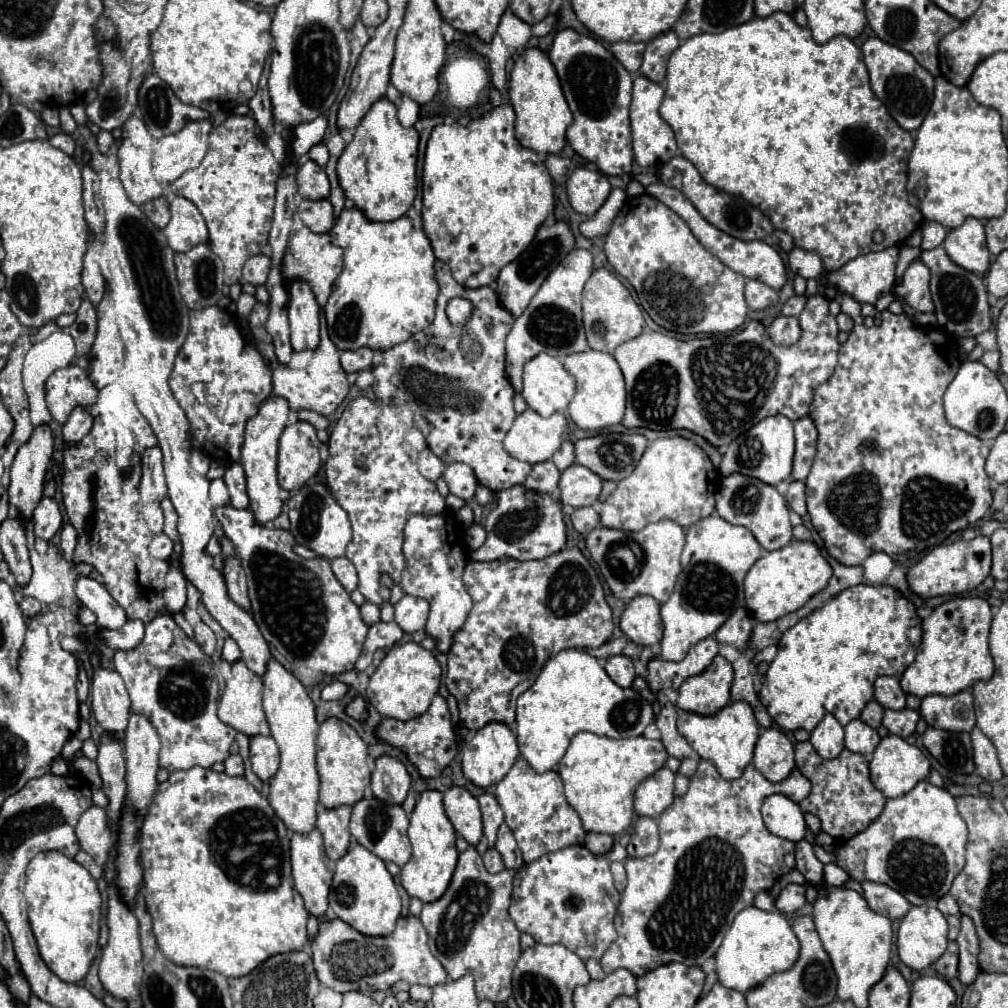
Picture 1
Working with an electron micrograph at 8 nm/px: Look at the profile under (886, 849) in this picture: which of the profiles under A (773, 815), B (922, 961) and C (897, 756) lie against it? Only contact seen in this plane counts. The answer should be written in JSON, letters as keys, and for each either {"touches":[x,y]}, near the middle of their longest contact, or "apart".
{"A":"apart","B":{"touches":[924,904]},"C":{"touches":[909,790]}}

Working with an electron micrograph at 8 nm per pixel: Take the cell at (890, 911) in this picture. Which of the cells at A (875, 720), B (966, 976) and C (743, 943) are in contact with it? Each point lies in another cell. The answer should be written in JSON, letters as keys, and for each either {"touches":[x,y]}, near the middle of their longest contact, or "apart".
{"A":"apart","B":"apart","C":"apart"}

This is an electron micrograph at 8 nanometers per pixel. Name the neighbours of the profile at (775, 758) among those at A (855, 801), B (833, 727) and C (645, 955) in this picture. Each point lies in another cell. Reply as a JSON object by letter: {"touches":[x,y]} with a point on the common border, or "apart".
{"A":{"touches":[794,755]},"B":"apart","C":{"touches":[767,777]}}

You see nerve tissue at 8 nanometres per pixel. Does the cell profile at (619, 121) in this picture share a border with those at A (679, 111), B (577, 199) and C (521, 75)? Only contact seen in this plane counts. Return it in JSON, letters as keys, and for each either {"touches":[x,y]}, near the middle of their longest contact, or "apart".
{"A":"apart","B":{"touches":[602,172]},"C":{"touches":[563,94]}}

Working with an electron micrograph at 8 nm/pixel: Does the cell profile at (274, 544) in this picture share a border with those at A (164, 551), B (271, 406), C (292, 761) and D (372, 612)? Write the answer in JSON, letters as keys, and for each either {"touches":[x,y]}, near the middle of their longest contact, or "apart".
{"A":"apart","B":{"touches":[255,516]},"C":{"touches":[290,671]},"D":{"touches":[362,617]}}

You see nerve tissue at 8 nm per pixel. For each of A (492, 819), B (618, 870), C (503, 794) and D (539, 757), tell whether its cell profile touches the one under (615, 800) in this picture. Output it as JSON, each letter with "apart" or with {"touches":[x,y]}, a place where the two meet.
{"A":"apart","B":"apart","C":{"touches":[569,803]},"D":{"touches":[593,733]}}

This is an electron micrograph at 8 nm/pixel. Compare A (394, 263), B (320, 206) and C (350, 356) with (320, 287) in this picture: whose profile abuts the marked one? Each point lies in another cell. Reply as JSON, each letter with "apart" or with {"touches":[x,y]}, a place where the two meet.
{"A":{"touches":[341,268]},"B":{"touches":[314,231]},"C":"apart"}

